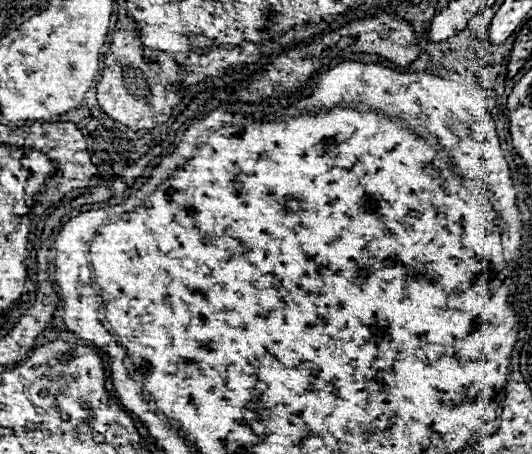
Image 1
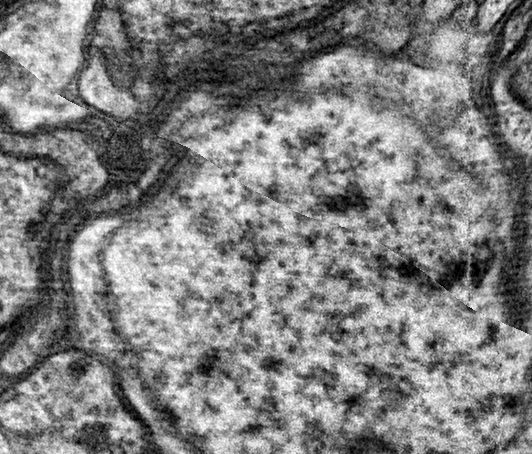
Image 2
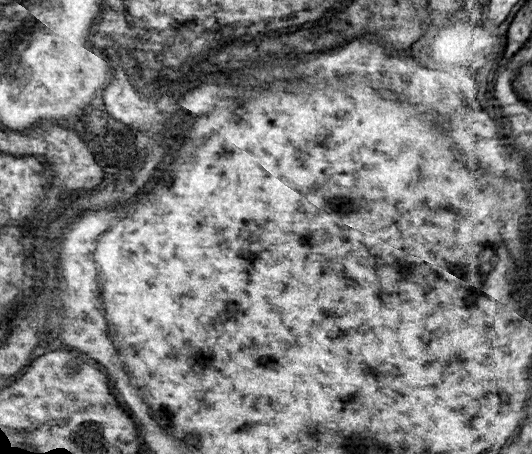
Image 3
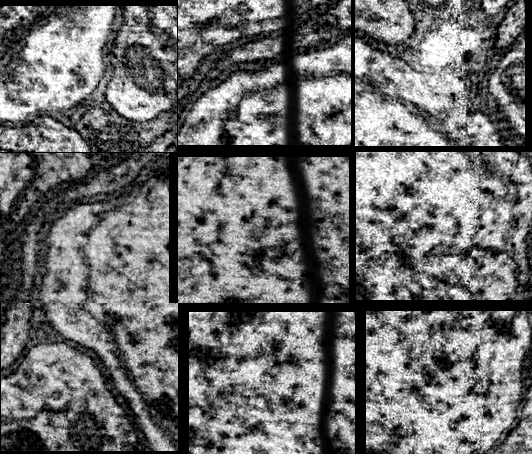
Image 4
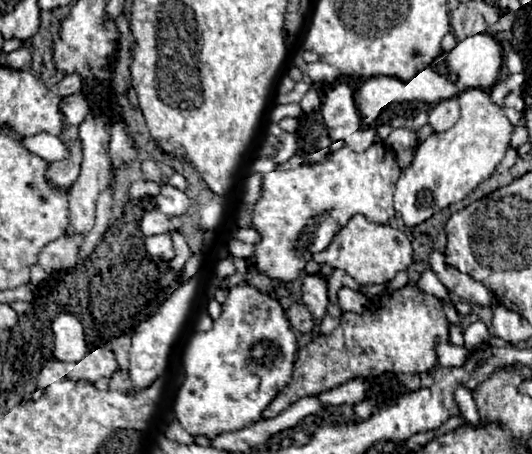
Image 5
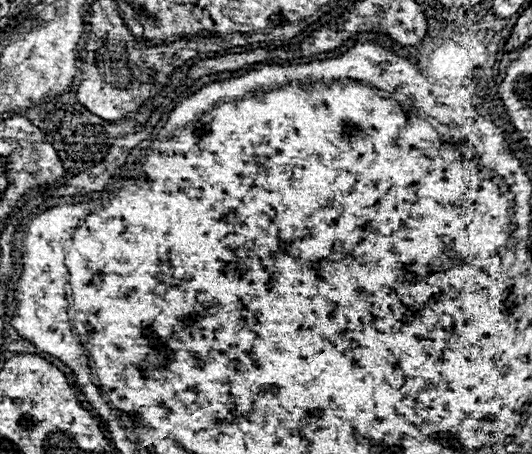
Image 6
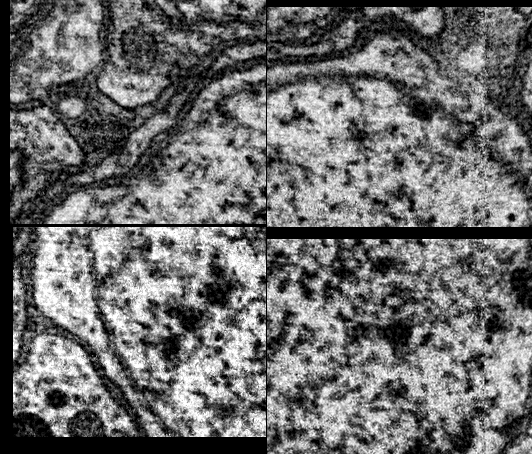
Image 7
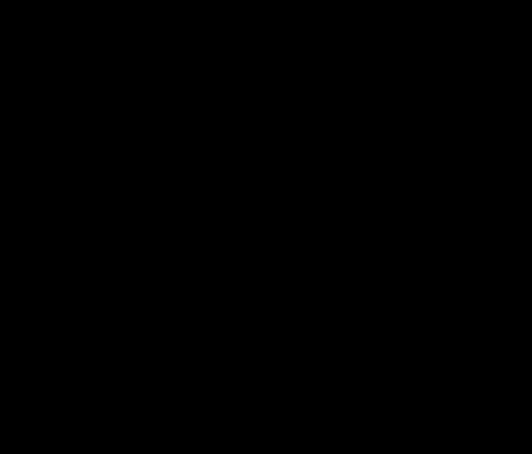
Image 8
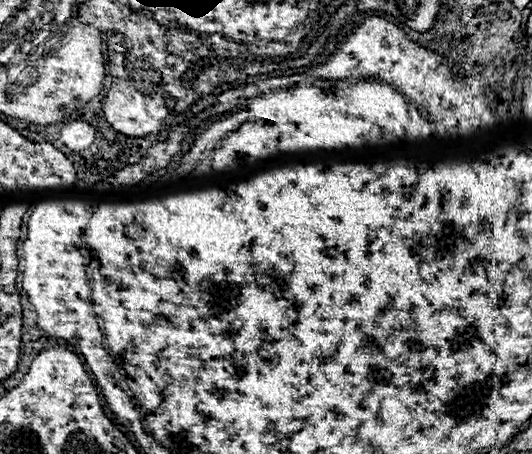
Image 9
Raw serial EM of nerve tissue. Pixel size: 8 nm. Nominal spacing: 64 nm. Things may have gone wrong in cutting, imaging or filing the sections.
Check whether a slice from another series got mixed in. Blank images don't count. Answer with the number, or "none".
5

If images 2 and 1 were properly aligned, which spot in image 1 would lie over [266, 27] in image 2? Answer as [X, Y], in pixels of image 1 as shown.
[281, 35]

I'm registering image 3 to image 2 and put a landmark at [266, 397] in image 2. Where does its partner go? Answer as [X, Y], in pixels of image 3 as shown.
[262, 396]

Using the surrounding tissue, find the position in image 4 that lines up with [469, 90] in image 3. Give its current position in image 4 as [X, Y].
[460, 92]

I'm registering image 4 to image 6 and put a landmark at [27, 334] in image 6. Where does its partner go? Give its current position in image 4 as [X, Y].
[50, 324]

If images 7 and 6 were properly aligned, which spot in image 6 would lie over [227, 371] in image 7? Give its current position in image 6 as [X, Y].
[200, 394]

